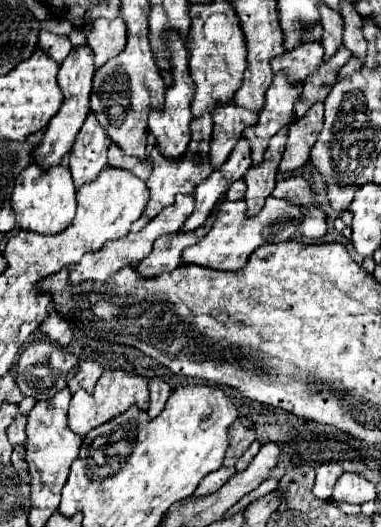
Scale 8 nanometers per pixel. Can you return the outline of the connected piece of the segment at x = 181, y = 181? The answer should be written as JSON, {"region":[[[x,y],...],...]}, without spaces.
{"region":[[[205,110],[199,118],[193,118],[193,122],[191,122],[191,142],[189,142],[189,146],[187,146],[187,150],[185,150],[185,154],[181,158],[177,158],[177,160],[165,158],[159,150],[155,150],[151,154],[151,158],[153,158],[153,172],[151,172],[149,180],[147,180],[147,186],[151,190],[151,200],[149,200],[149,204],[147,204],[145,212],[143,212],[149,220],[155,218],[165,206],[173,204],[175,194],[179,194],[179,192],[183,192],[183,194],[193,192],[195,186],[213,172],[213,164],[209,162],[211,136],[213,136],[213,118],[211,118],[211,112]]]}

